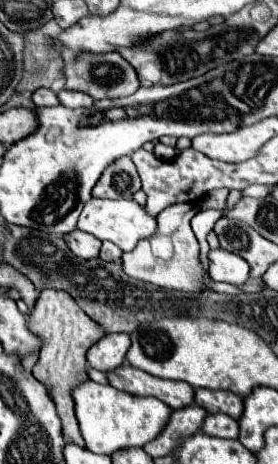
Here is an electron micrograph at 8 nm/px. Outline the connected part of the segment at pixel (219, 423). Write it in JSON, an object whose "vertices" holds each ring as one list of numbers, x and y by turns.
{"vertices":[[215,413,215,415,207,415,201,427,203,433,213,435,213,437,223,437,223,439,237,439,239,435,239,423,235,419,231,419,225,413]]}

